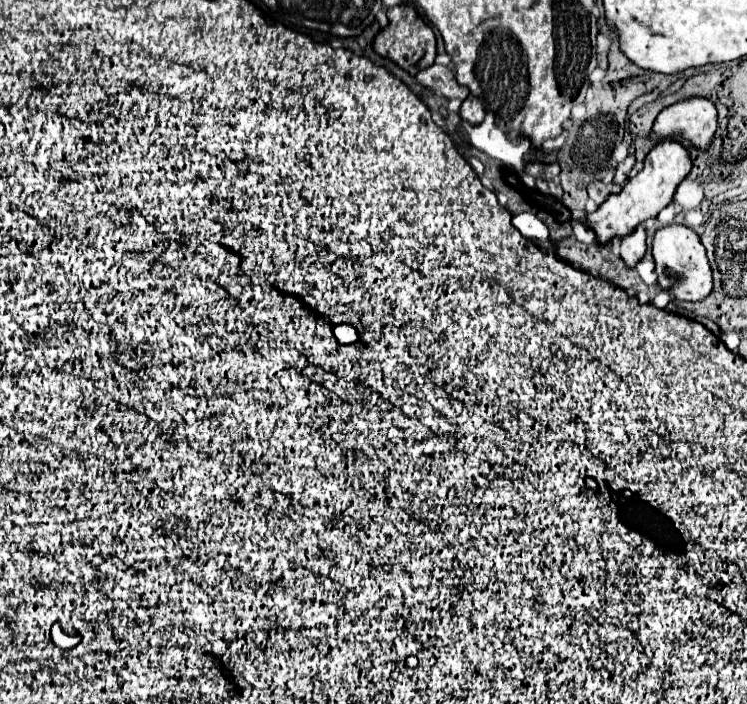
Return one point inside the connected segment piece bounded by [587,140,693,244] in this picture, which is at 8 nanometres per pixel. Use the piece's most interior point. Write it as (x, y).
(645, 195)

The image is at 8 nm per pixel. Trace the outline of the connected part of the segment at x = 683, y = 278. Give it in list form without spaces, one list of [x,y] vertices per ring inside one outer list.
[[[679,224],[659,228],[653,236],[653,258],[655,258],[655,272],[659,276],[659,286],[671,292],[677,300],[697,302],[711,294],[713,278],[709,260],[699,236],[691,228]]]

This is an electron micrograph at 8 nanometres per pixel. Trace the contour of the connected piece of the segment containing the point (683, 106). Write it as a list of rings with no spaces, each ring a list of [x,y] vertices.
[[[691,96],[667,106],[665,110],[661,110],[653,124],[653,132],[657,136],[677,134],[701,150],[707,150],[715,130],[717,130],[715,104],[701,96]]]

